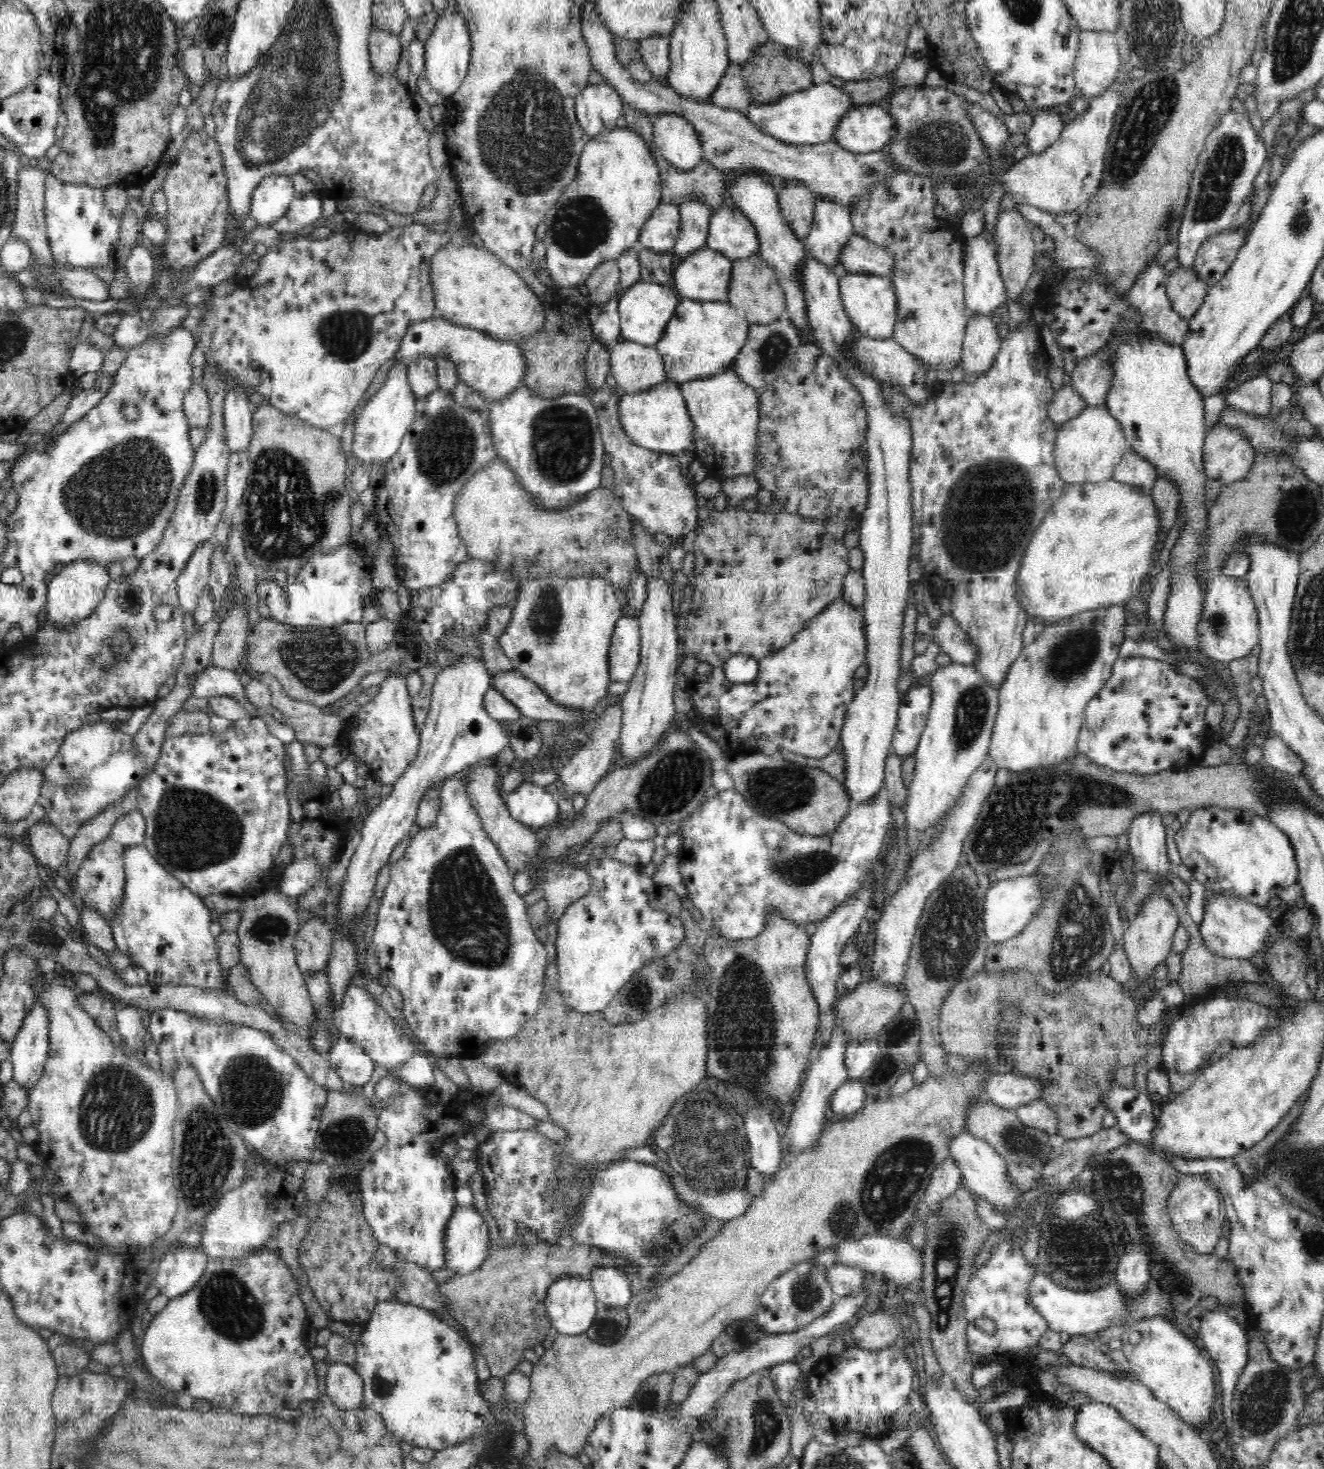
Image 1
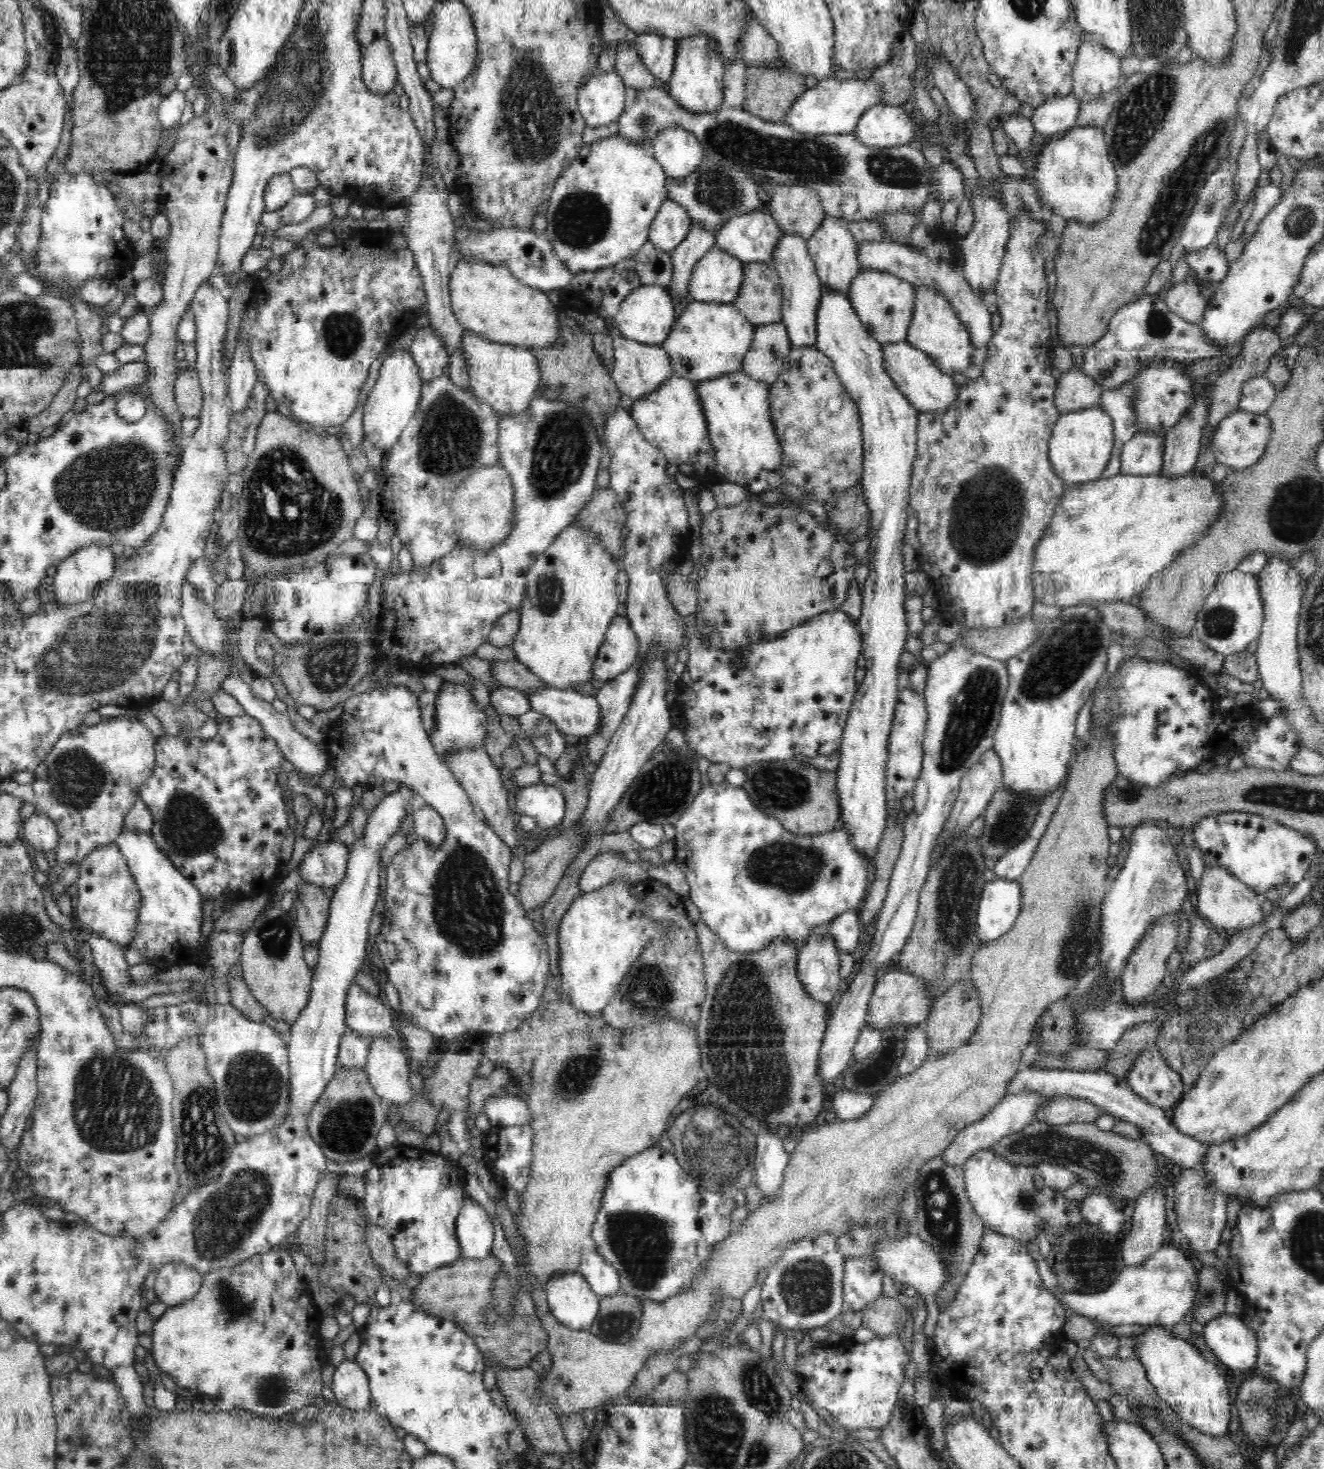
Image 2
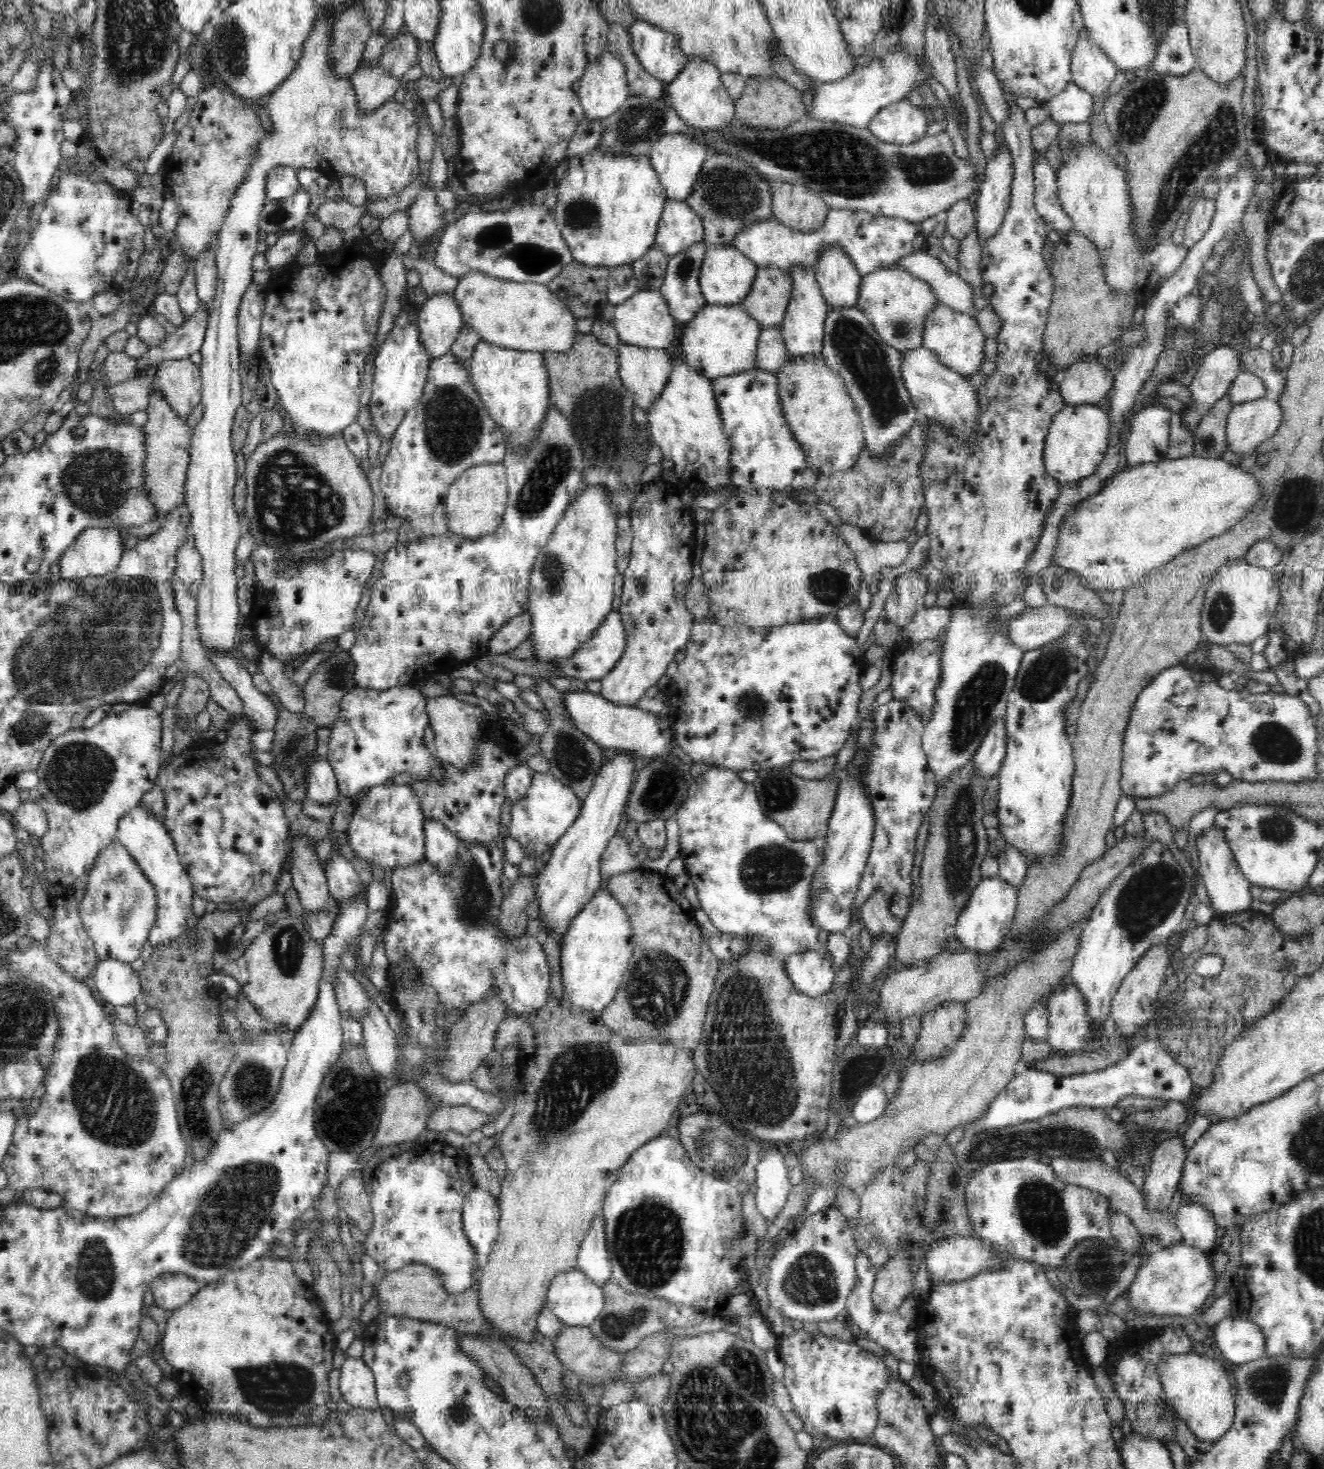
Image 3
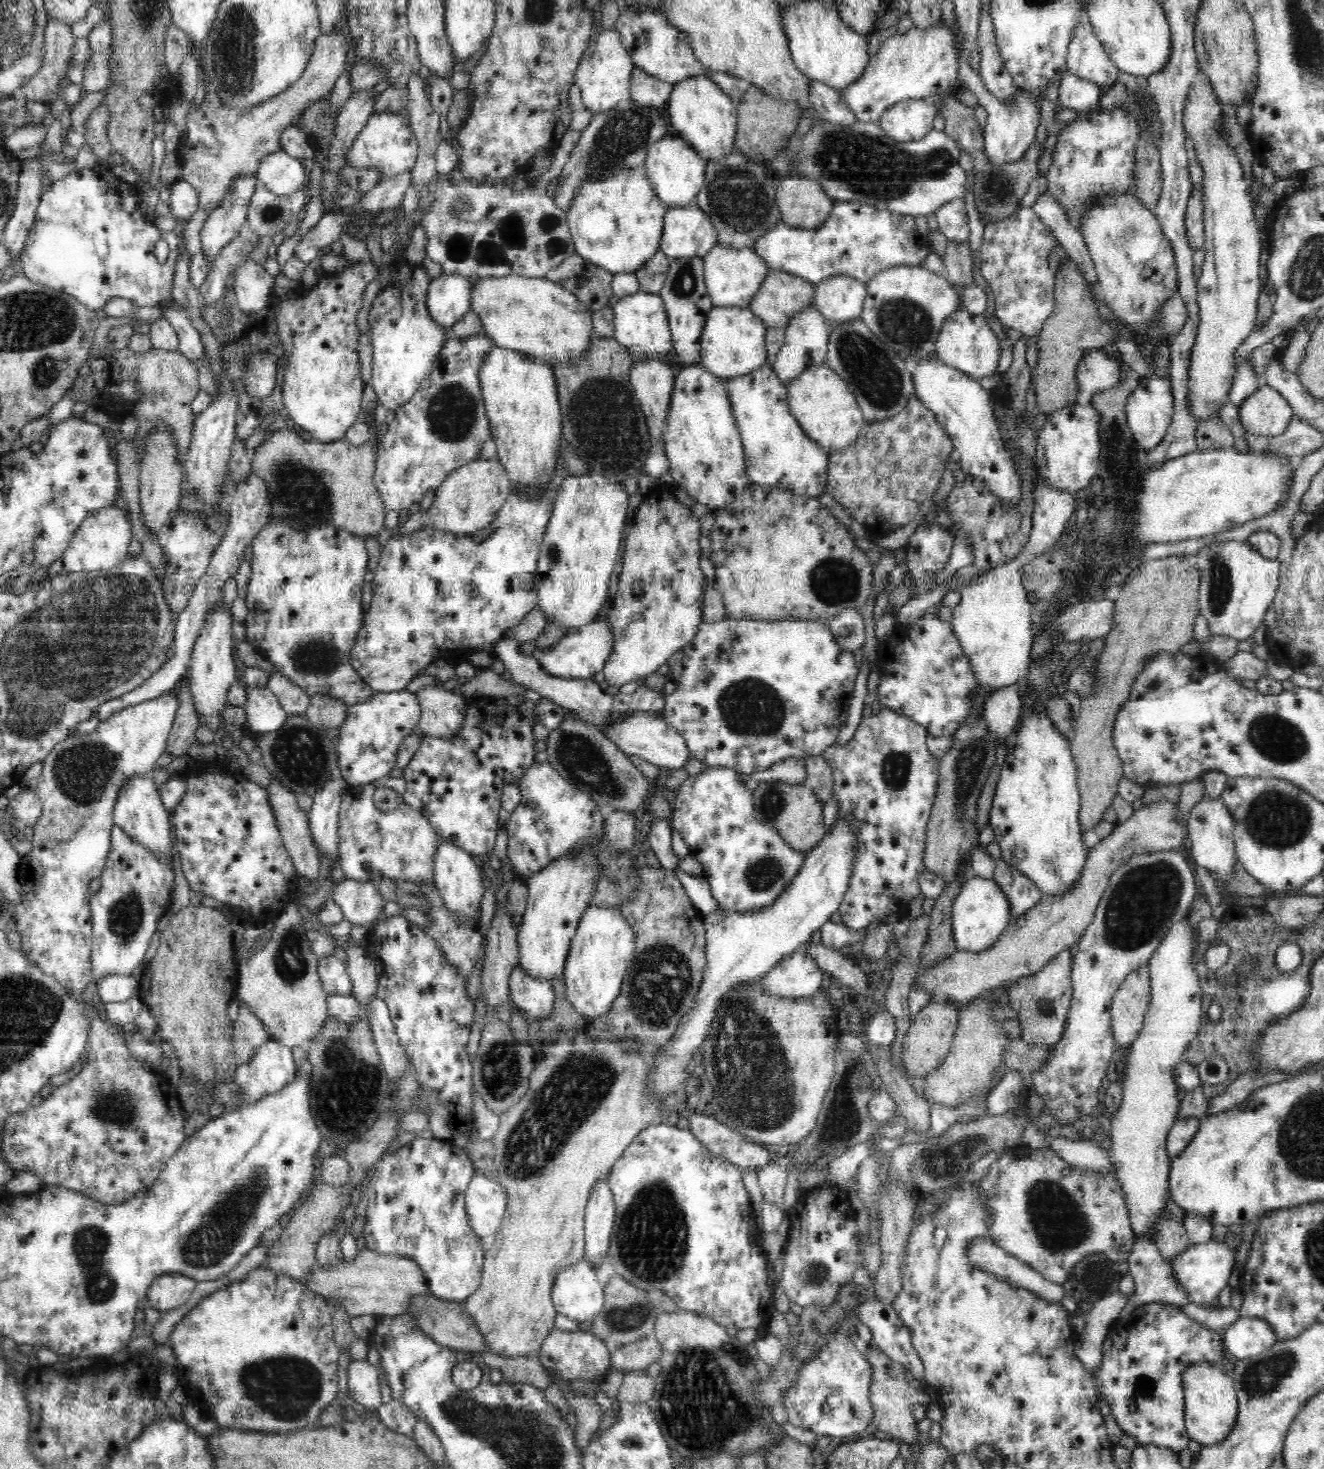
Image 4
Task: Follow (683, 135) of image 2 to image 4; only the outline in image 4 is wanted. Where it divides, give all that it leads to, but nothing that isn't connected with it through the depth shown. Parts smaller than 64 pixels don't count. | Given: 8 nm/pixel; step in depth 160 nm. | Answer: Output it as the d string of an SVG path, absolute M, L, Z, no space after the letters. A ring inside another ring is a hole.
M664 137L647 148L643 169L656 197L670 207L684 207L694 204L695 196L705 181L707 162L682 137Z

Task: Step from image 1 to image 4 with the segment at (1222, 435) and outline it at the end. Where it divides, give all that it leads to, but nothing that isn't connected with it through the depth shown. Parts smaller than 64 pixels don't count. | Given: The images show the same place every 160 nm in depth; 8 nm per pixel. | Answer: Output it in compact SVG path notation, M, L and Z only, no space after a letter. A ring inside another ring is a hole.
M1263 384L1240 406L1240 425L1256 436L1282 435L1294 418L1292 407L1275 388Z

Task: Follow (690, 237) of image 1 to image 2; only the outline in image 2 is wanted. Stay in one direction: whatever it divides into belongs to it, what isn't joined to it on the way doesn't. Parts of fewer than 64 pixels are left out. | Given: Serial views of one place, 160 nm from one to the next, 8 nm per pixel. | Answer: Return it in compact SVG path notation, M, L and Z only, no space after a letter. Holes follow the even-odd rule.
M692 223L687 237L670 251L673 274L667 290L677 302L684 302L680 298L690 298L690 279L696 263L715 246L715 234Z

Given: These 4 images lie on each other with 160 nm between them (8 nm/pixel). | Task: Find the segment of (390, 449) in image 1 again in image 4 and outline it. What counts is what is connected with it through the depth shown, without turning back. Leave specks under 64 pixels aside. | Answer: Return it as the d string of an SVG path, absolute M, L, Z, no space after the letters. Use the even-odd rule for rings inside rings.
M406 260L395 264L387 285L374 293L375 301L369 312L371 344L374 347L374 368L371 384L377 394L377 404L396 410L406 404L427 381L436 358L447 341L447 332L432 321L428 313L427 296L430 279L421 264Z

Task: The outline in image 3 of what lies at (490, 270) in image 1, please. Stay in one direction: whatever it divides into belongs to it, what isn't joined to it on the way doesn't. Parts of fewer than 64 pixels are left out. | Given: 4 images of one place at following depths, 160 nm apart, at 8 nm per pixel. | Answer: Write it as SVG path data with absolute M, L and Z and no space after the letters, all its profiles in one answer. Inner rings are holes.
M470 271L458 278L458 286L454 288L456 307L460 307L464 325L478 331L482 341L487 343L530 352L567 352L572 349L576 339L577 318L572 315L564 300L553 294L547 285L530 282L516 282L484 275L478 271Z

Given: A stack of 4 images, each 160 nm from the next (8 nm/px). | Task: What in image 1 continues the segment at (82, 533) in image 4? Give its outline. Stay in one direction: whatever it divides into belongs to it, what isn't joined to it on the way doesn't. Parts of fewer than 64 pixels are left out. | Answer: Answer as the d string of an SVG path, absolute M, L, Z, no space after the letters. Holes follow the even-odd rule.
M76 560L67 563L60 574L47 584L46 616L49 622L55 622L60 632L72 632L76 622L88 618L100 601L111 581L108 569L92 560Z

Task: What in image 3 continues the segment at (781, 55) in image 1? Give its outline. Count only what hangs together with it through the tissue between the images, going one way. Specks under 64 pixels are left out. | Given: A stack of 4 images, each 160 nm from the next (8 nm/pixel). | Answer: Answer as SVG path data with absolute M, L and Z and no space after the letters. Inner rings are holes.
M776 75L767 77L747 77L744 93L735 99L735 120L752 127L781 129L805 119L806 105L802 101L803 92L787 84Z

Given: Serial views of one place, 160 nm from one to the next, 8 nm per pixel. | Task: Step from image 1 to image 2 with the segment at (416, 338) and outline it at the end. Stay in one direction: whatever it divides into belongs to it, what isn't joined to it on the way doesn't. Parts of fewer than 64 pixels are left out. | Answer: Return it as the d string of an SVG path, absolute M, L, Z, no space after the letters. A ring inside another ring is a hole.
M465 332L459 344L462 357L466 359L471 391L484 403L488 403L498 416L521 413L537 396L542 374L536 356L529 348L489 341Z

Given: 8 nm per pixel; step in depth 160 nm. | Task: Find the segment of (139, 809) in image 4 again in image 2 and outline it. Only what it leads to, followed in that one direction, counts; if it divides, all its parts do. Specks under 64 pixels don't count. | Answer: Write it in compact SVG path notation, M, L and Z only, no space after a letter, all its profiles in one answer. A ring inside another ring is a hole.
M124 829L115 844L126 859L142 899L134 936L127 946L136 949L146 962L160 970L183 964L208 964L208 939L202 934L204 914L200 891L172 864L164 851L156 847L149 833Z

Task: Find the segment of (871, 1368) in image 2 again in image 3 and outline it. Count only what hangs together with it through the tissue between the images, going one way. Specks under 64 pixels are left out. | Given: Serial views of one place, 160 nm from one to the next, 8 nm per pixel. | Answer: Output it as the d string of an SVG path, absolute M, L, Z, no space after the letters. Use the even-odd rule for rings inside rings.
M804 1330L780 1336L778 1349L785 1366L783 1383L806 1432L838 1440L864 1440L872 1436L878 1422L876 1402L889 1386L892 1373L884 1357L864 1350L854 1342L839 1341L821 1332L812 1334Z

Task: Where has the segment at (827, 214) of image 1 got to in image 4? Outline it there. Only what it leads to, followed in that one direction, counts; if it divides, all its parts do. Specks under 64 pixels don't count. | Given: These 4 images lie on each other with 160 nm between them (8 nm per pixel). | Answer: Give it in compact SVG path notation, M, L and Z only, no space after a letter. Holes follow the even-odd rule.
M834 275L823 278L822 281L815 283L814 286L816 290L815 306L829 323L831 330L834 326L840 326L840 324L846 324L846 322L861 318L864 302L867 298L867 286L864 283L848 275Z

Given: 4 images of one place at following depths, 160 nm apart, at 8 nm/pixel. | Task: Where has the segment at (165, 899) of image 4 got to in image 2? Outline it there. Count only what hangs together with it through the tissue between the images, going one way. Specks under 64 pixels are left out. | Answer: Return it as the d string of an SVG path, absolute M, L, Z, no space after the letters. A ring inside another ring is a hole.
M115 844L92 850L79 862L77 878L76 914L78 920L92 933L110 939L122 949L129 948L138 922L138 910L142 902L135 878L128 868L124 855Z

